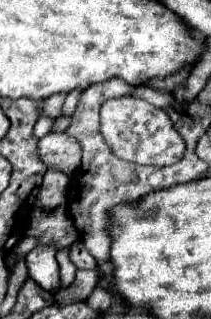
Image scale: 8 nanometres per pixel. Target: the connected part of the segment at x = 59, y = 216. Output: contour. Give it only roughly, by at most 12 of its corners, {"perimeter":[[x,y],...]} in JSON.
{"perimeter":[[33,210],[27,234],[59,248],[79,234],[67,212]]}

